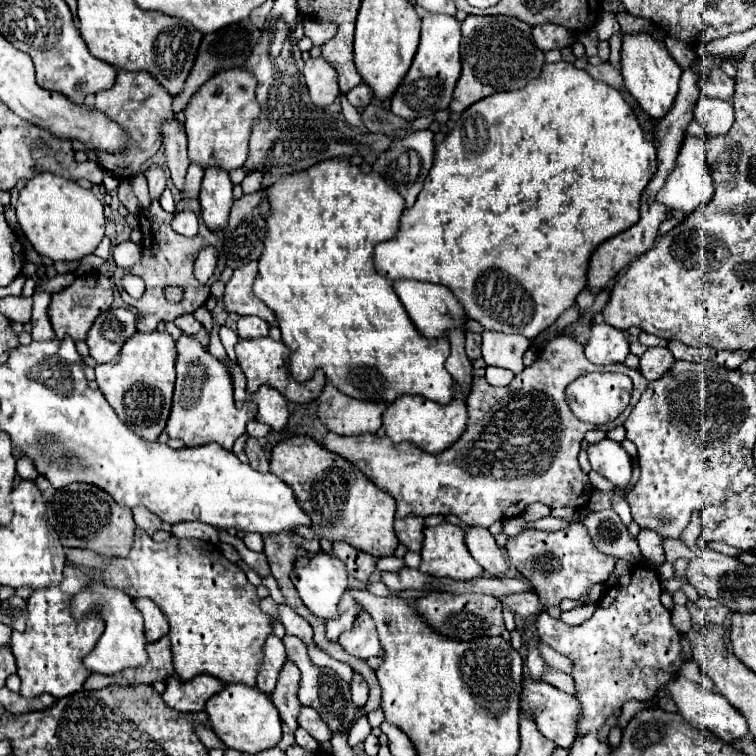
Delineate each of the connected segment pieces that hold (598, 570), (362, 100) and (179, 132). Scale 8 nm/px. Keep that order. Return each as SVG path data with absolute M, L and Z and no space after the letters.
M572 522L558 532L524 530L522 534L508 538L506 556L514 568L530 580L544 608L558 606L564 598L582 598L594 584L604 584L616 566L616 558L604 556L592 548L592 540L588 540L588 532L580 522Z
M362 84L362 86L356 86L352 92L348 92L346 98L354 108L366 108L370 104L370 100L374 98L374 92L366 84Z
M170 120L164 124L164 154L172 184L182 192L190 160L186 156L186 134L184 128L180 128L178 120Z

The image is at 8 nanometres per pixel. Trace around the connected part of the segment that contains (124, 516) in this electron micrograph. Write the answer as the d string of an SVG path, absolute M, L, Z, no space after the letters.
M40 476L36 486L44 496L46 516L58 532L64 548L88 548L106 558L120 558L130 554L136 530L130 508L118 506L112 496L92 484L70 484L62 490L56 490L46 478Z

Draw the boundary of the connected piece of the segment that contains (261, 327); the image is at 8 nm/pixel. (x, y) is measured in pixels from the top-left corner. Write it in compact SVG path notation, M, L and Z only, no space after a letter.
M244 316L238 320L238 336L240 338L262 338L268 336L270 332L270 324L254 318L254 316Z

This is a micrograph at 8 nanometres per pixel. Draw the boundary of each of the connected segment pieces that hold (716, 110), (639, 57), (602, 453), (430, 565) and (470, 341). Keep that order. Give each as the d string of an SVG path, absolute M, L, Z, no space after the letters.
M700 96L694 108L694 118L706 128L708 136L720 136L732 128L734 108L728 100Z
M622 32L622 76L624 76L628 92L636 98L636 102L654 120L660 120L662 116L666 116L666 112L674 104L674 98L678 92L678 82L682 76L682 68L674 62L674 58L666 50L666 46L658 40L654 40L650 34Z
M604 438L596 444L590 444L588 462L590 462L592 470L596 470L604 478L608 478L616 488L630 490L632 460L618 442Z
M448 522L424 528L422 564L418 570L454 580L472 580L482 574L482 566L472 558L464 544L464 530Z
M468 332L468 334L466 334L466 354L468 354L470 362L474 362L474 360L478 360L478 358L482 356L480 346L482 346L482 336Z

